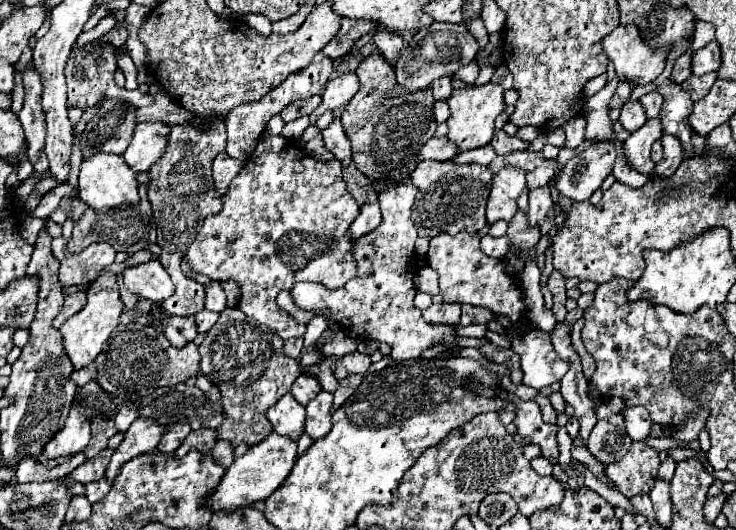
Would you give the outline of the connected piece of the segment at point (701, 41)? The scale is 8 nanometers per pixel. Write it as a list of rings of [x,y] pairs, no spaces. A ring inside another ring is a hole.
[[[698,20],[694,23],[694,34],[690,48],[696,51],[704,47],[708,42],[715,40],[715,29],[710,23]]]

